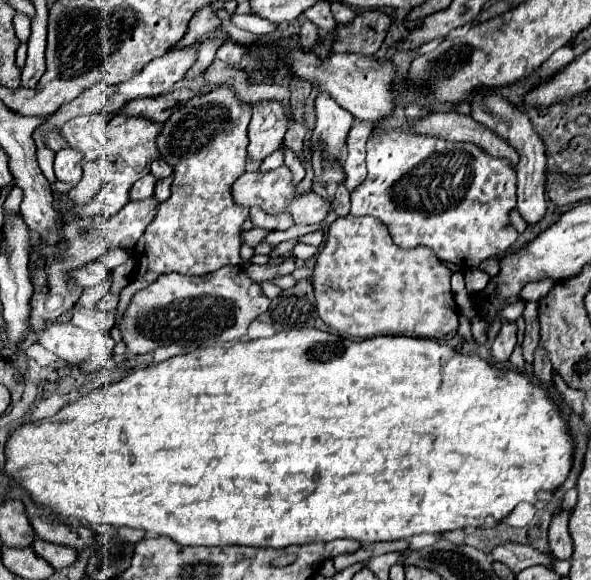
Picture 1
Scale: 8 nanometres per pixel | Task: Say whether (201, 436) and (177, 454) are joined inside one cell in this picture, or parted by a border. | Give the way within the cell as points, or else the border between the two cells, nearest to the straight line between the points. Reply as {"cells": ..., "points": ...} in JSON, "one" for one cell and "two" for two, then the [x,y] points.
{"cells":"one","points":[[186,442]]}

